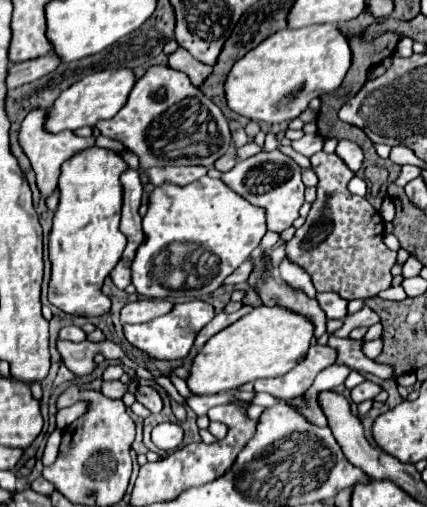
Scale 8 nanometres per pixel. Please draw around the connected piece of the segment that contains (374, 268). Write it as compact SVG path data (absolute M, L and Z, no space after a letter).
M317 152L309 160L311 160L311 166L313 166L317 178L319 178L317 198L311 204L311 210L309 210L309 214L305 218L305 224L287 242L287 256L309 272L317 292L337 292L345 300L377 296L381 290L387 290L391 286L391 280L393 280L391 268L393 268L393 264L397 260L397 252L389 250L383 244L383 234L385 234L383 218L365 198L355 196L355 194L351 194L347 190L347 182L355 174L347 168L347 164L337 154Z

